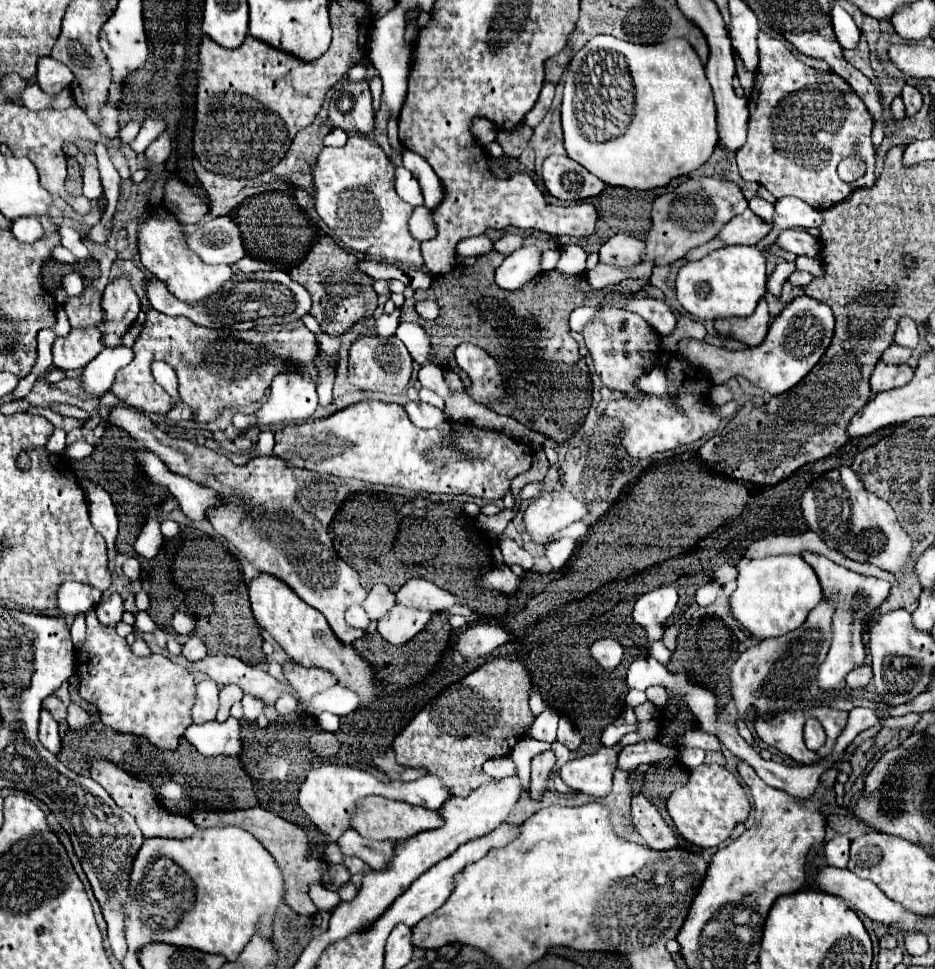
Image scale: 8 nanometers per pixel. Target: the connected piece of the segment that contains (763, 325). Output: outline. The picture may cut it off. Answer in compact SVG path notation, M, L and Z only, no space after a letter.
M765 298L759 300L755 312L747 318L721 318L715 320L717 334L731 336L747 346L759 346L770 327L770 315Z

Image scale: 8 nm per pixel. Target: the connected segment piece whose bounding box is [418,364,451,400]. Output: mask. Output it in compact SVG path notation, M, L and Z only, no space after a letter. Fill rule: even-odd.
M427 364L418 372L418 379L423 387L433 390L435 394L441 396L443 400L447 400L451 396L451 390L447 387L442 379L440 368L433 364Z

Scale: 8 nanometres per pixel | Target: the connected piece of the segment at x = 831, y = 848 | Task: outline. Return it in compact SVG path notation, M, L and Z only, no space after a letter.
M843 834L835 836L833 840L829 840L825 844L825 862L829 866L837 866L837 868L847 868L849 862L849 844L851 840Z

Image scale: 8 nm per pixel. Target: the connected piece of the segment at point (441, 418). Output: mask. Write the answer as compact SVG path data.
M409 402L405 404L405 412L409 414L409 418L415 422L417 428L437 428L439 424L443 424L447 418L441 410L437 410L435 406L423 404L423 402Z

